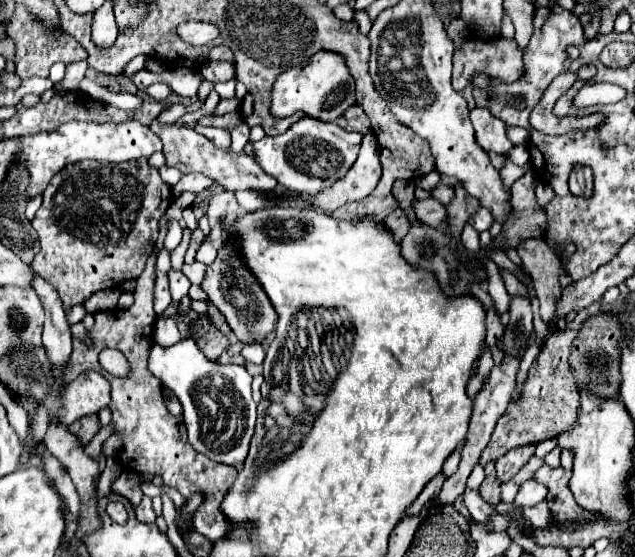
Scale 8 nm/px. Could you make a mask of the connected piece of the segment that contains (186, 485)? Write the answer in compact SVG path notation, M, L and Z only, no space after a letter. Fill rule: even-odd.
M183 192L173 198L171 208L167 210L165 218L161 220L161 238L157 238L157 246L153 254L149 256L149 262L143 270L143 274L137 278L135 286L135 302L131 308L121 310L109 310L109 312L95 312L95 326L89 330L91 344L85 344L79 338L73 338L73 352L63 368L61 374L61 386L67 386L73 378L79 376L79 372L95 370L103 374L103 368L99 364L99 352L103 348L115 348L123 352L123 356L129 360L129 374L125 378L107 378L111 384L111 422L113 430L123 438L123 448L119 452L119 462L125 472L137 472L137 474L159 474L163 478L165 486L171 486L179 490L183 496L193 494L193 490L205 492L205 506L197 510L195 518L195 530L205 536L207 540L217 540L225 530L229 530L229 524L225 524L225 518L219 510L221 498L225 496L227 486L231 486L233 476L237 470L233 466L225 466L221 462L213 462L205 456L199 456L193 446L187 442L185 424L183 418L171 416L169 410L163 404L161 396L161 382L153 378L147 370L147 356L153 346L153 326L155 326L155 310L153 310L153 258L157 256L157 250L163 246L163 238L167 232L167 220L175 218L179 220L183 210L189 208L195 202L195 192Z

